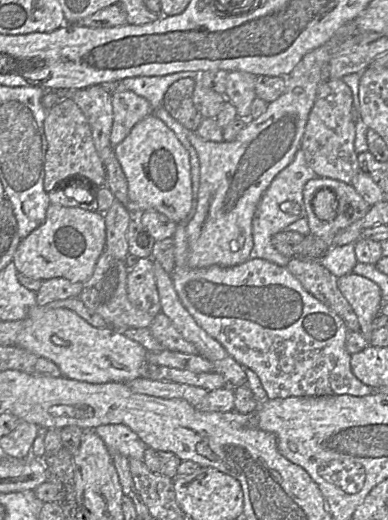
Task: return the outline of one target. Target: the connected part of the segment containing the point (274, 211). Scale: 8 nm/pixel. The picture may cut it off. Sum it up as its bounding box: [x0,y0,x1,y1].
[249,148,316,267]

